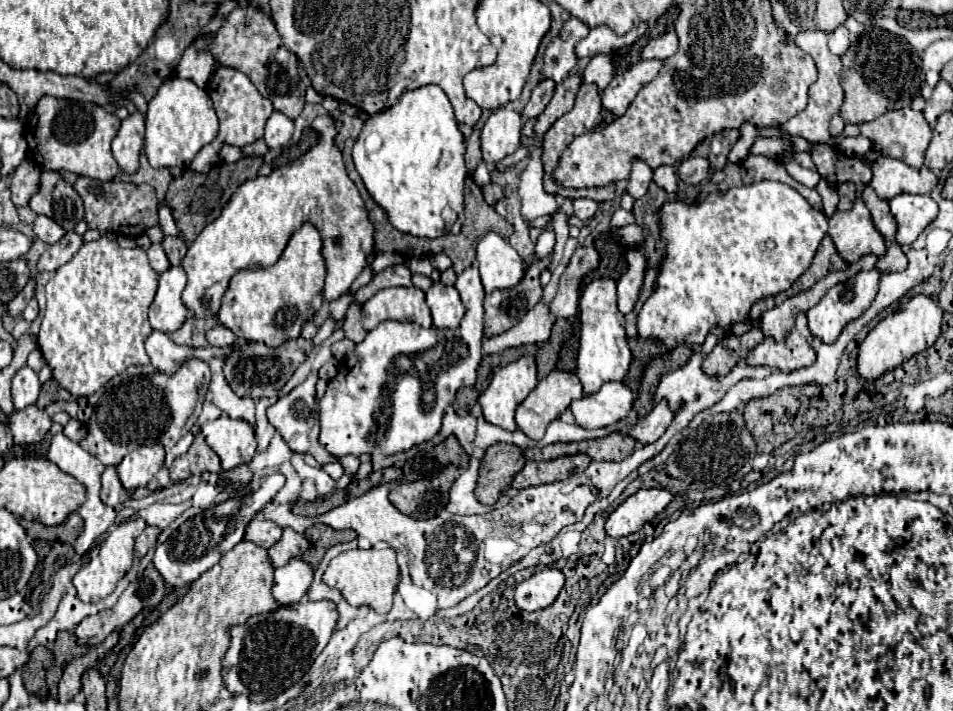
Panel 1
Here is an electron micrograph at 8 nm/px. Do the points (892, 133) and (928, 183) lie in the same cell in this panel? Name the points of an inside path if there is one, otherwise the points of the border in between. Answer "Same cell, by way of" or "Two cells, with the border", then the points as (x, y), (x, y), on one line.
Two cells, with the border (872, 150), (880, 153), (882, 156), (900, 159), (912, 166), (912, 168), (920, 169), (923, 165)

